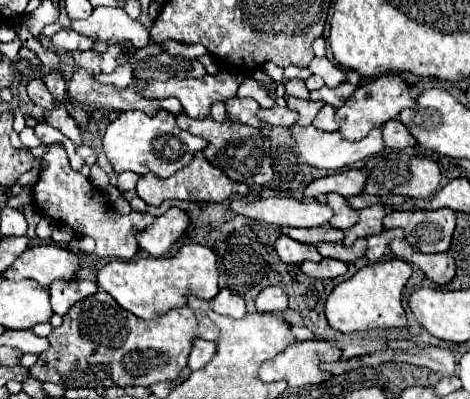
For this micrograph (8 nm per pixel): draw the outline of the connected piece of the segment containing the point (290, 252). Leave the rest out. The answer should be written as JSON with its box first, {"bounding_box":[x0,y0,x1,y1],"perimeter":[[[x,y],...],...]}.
{"bounding_box":[275,236,323,264],"perimeter":[[[279,236],[277,242],[275,242],[275,250],[277,250],[279,258],[287,264],[301,264],[305,260],[313,260],[313,262],[323,260],[323,256],[317,252],[315,246],[295,242],[289,236]]]}

